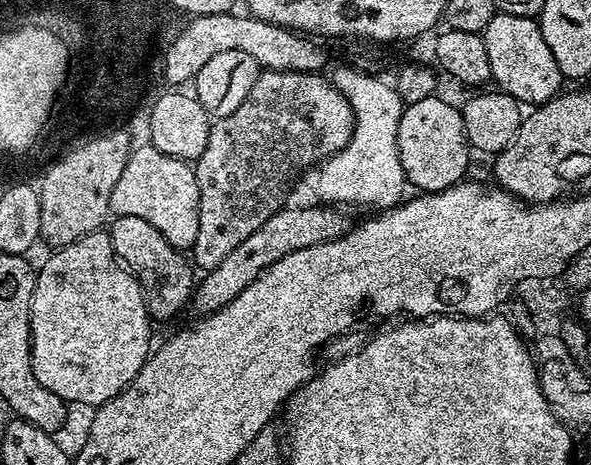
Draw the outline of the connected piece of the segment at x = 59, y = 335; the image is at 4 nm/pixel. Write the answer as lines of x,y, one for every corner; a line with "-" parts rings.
103,229
90,232
74,244
51,251
44,267
36,270
34,296
30,300
32,367
42,388
50,388
63,402
79,402
94,407
109,402
131,386
153,349
153,319
148,312
144,290
127,266
117,258
110,236

